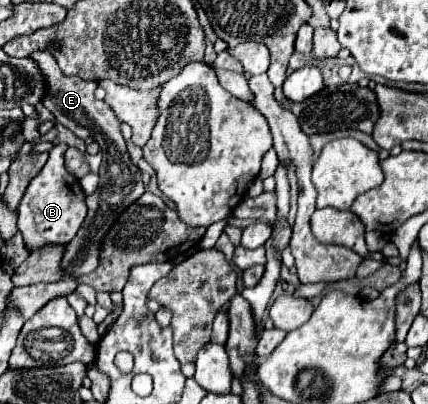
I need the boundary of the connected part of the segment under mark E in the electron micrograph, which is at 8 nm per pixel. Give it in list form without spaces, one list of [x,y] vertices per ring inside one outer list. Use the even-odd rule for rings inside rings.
[[[36,52],[36,54],[32,54],[32,58],[36,58],[36,62],[40,62],[40,66],[44,66],[44,72],[48,74],[48,82],[52,82],[52,86],[48,88],[48,98],[44,98],[42,104],[54,114],[56,122],[64,124],[78,138],[86,138],[86,136],[122,138],[120,122],[114,116],[114,112],[110,110],[110,106],[104,100],[94,98],[94,90],[98,86],[96,82],[86,82],[86,80],[76,78],[76,76],[64,76],[60,72],[60,68],[56,66],[56,60],[48,52]]]

